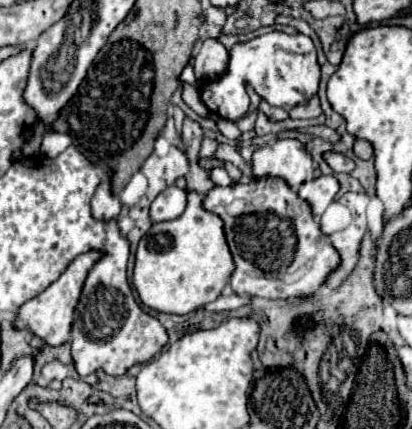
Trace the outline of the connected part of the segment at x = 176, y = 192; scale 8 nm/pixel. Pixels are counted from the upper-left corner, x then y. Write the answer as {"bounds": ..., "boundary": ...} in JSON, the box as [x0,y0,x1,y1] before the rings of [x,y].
{"bounds":[149,185,187,223],"boundary":[[[171,185],[169,189],[161,191],[153,199],[151,209],[149,209],[149,217],[153,223],[177,219],[185,211],[185,203],[187,203],[187,193],[175,185]]]}

